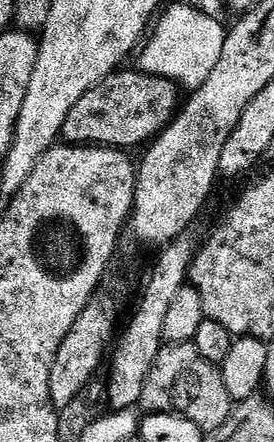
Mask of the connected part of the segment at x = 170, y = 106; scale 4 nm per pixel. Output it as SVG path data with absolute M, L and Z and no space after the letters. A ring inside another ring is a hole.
M136 68L118 69L79 96L61 128L61 138L75 146L144 147L157 137L178 113L178 87L166 78L142 74Z

